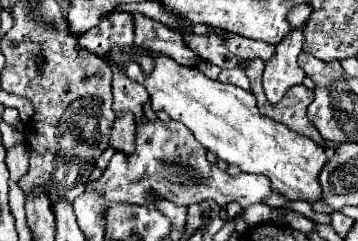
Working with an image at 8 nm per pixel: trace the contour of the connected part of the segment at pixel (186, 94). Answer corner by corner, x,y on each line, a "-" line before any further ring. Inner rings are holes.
133,45
131,51
113,51
109,61
149,91
151,109
155,113
165,111
171,119
183,123
207,151
215,153
229,165
237,165
245,173
267,175
273,189
287,199
303,199
313,203
321,197
317,177
327,163
327,157
317,143
287,129
275,119
261,115
251,91
211,81
195,67
181,65
165,55
149,55
153,59
153,71
145,73
137,63
137,57
147,53
149,51
141,51
141,47

